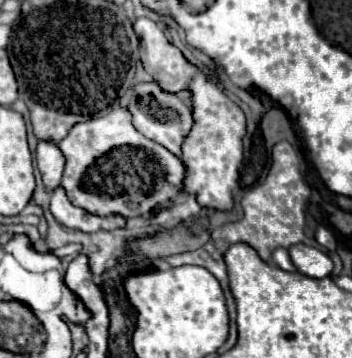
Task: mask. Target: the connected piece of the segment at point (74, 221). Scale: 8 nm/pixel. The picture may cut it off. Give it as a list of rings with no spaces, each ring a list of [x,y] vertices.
[[[57,188],[51,194],[51,214],[61,226],[75,228],[81,232],[97,232],[97,230],[117,230],[127,224],[127,220],[119,214],[115,216],[95,216],[83,208],[77,208],[69,202],[63,188]]]

